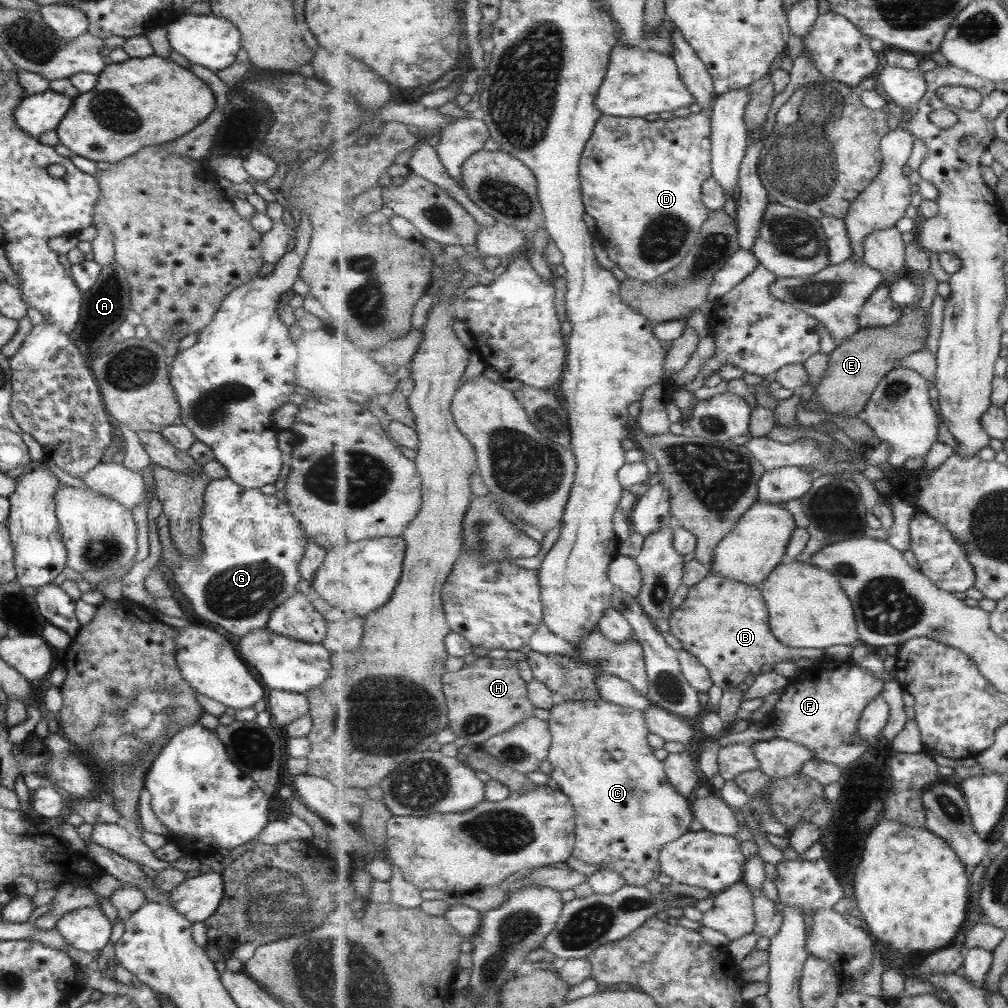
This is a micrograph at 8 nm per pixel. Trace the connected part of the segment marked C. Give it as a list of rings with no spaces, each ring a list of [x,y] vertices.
[[[561,700],[550,714],[548,722],[553,740],[548,761],[553,770],[549,776],[560,790],[570,795],[577,811],[576,841],[571,856],[618,872],[627,880],[627,885],[644,887],[662,872],[659,857],[664,846],[689,832],[696,818],[692,799],[673,786],[664,762],[653,754],[647,742],[650,727],[642,710],[605,700]]]

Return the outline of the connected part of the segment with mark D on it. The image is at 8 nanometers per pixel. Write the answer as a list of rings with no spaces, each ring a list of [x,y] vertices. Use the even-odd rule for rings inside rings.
[[[703,112],[653,122],[643,117],[603,115],[595,126],[580,164],[583,203],[605,238],[602,248],[630,279],[651,282],[670,273],[699,240],[703,224],[713,217],[702,198],[702,187],[713,172],[711,134],[712,118]]]

